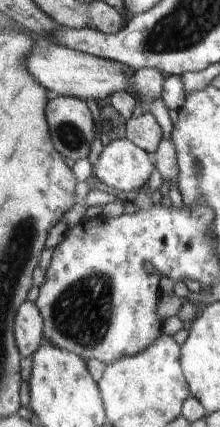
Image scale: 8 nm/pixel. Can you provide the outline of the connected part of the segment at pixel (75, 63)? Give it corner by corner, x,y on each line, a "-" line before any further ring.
43,41
35,43
35,48
32,49
27,58
27,70
43,84
51,95
76,97
86,101
88,99
103,100
114,96
116,93
127,92
140,101
144,112
155,115
159,125
162,127
163,136
171,138
173,125
164,101
162,98
156,98
156,100
148,102
148,98
144,98
144,94
140,94
140,90
136,90
134,75
126,72
123,66
123,63
114,62
111,59
100,58
62,45
51,45

